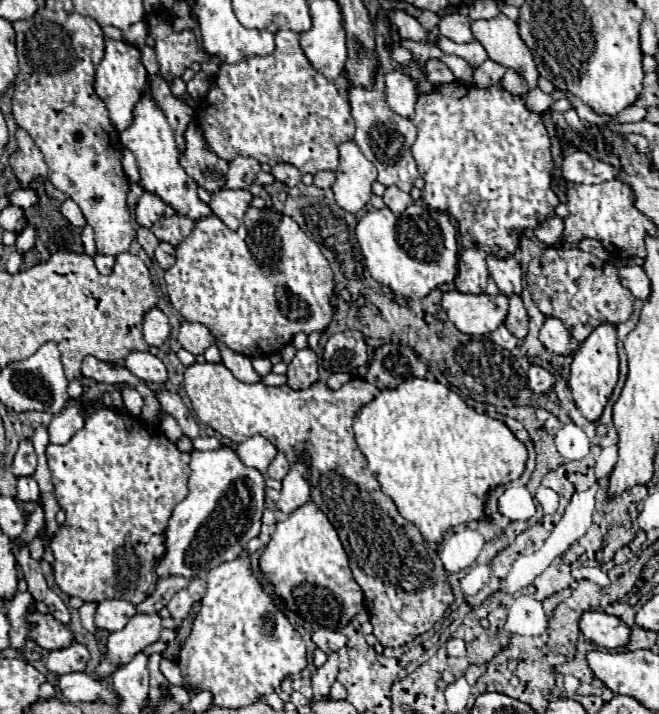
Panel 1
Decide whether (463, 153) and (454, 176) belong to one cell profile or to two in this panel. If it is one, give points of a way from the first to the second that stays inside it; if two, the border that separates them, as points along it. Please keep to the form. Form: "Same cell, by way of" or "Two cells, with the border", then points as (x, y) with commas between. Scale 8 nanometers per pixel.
Same cell, by way of (456, 164)

